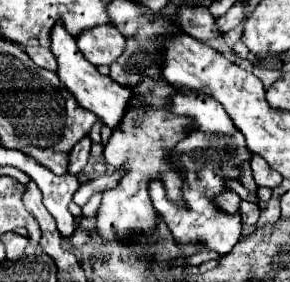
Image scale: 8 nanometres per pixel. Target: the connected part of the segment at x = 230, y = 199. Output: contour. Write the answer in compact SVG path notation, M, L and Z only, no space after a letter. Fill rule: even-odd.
M227 191L227 193L223 193L223 195L217 195L217 197L215 197L215 203L217 203L217 205L223 209L223 211L235 213L235 211L239 209L241 199L239 199L239 195L237 195L237 193Z

